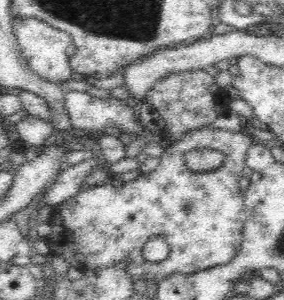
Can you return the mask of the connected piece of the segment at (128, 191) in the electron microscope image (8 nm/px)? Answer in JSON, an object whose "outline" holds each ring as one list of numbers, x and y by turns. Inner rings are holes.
{"outline":[[218,123,189,131,184,138,167,144,156,169,141,173,132,181,123,182,120,187,112,186,109,181,88,189,81,189,74,197,53,208,49,219,50,231,47,237,50,256,58,255,69,265,73,275,86,270,99,270,126,262,126,274,133,284,144,281,161,284,167,277,182,274,190,275,216,266,224,265,234,259,241,250,243,229,247,213,243,193,238,188,238,179,246,167,248,150,257,142,246,130,233,131],[199,148,222,151,222,165,208,171,192,171,185,162,189,151],[153,237,163,237,169,245,169,255,158,263,146,261,143,247]]}

